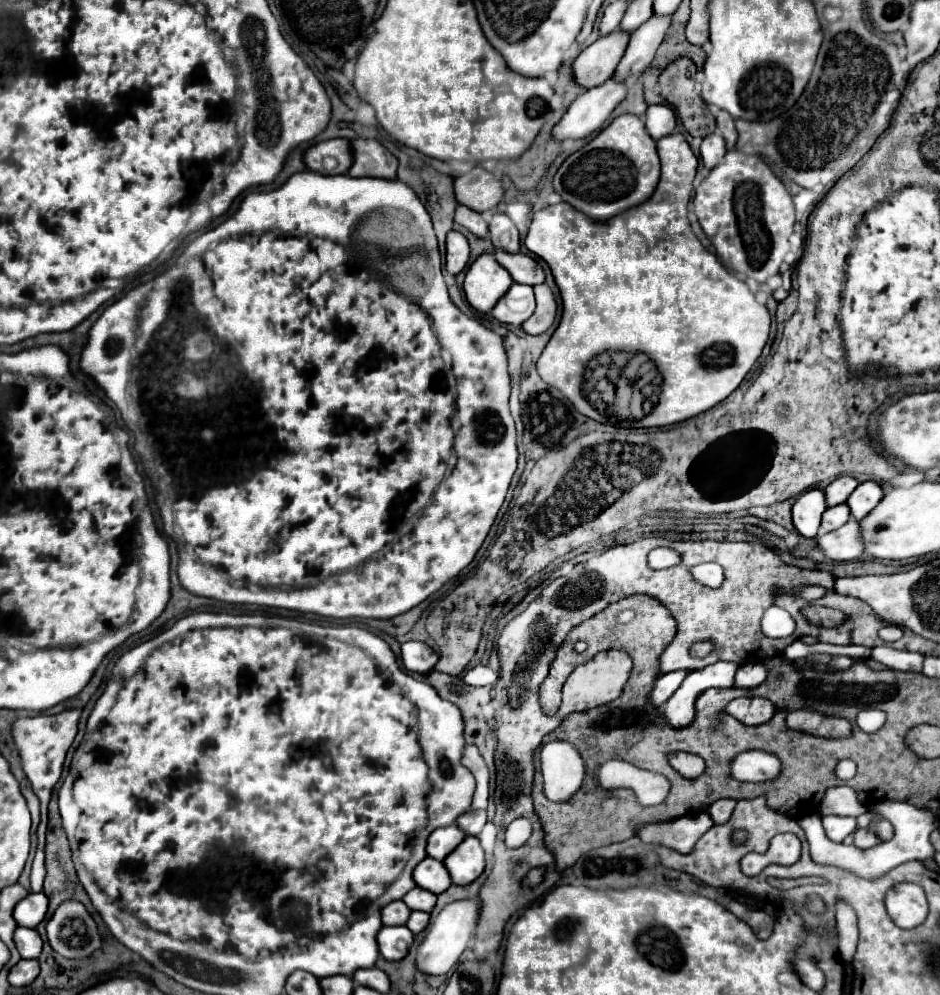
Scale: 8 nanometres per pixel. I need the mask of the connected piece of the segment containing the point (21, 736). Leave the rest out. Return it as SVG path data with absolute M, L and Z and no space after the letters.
M67 709L67 711L61 711L57 715L19 717L11 725L13 741L15 741L15 745L19 749L19 755L21 755L21 767L25 771L27 779L31 781L33 793L41 801L41 827L39 827L39 835L43 833L43 827L47 823L47 803L49 803L49 797L51 797L51 789L55 787L55 783L61 777L65 755L67 755L67 751L73 745L73 739L77 735L77 723L79 723L81 711L83 709Z

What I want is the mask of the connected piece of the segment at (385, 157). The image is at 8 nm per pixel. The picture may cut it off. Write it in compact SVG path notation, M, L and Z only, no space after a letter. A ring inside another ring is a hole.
M351 139L351 153L353 163L347 175L395 179L397 159L377 139Z

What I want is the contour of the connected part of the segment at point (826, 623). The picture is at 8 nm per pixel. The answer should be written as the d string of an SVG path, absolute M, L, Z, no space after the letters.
M807 605L803 609L803 615L807 617L807 621L821 625L821 627L835 627L835 625L841 625L845 621L845 615L841 611L819 607L819 605Z

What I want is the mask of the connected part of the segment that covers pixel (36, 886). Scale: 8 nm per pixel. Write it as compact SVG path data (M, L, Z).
M39 837L37 853L35 853L33 867L31 867L31 889L41 891L43 889L43 879L45 879L45 849L43 849L43 837Z

